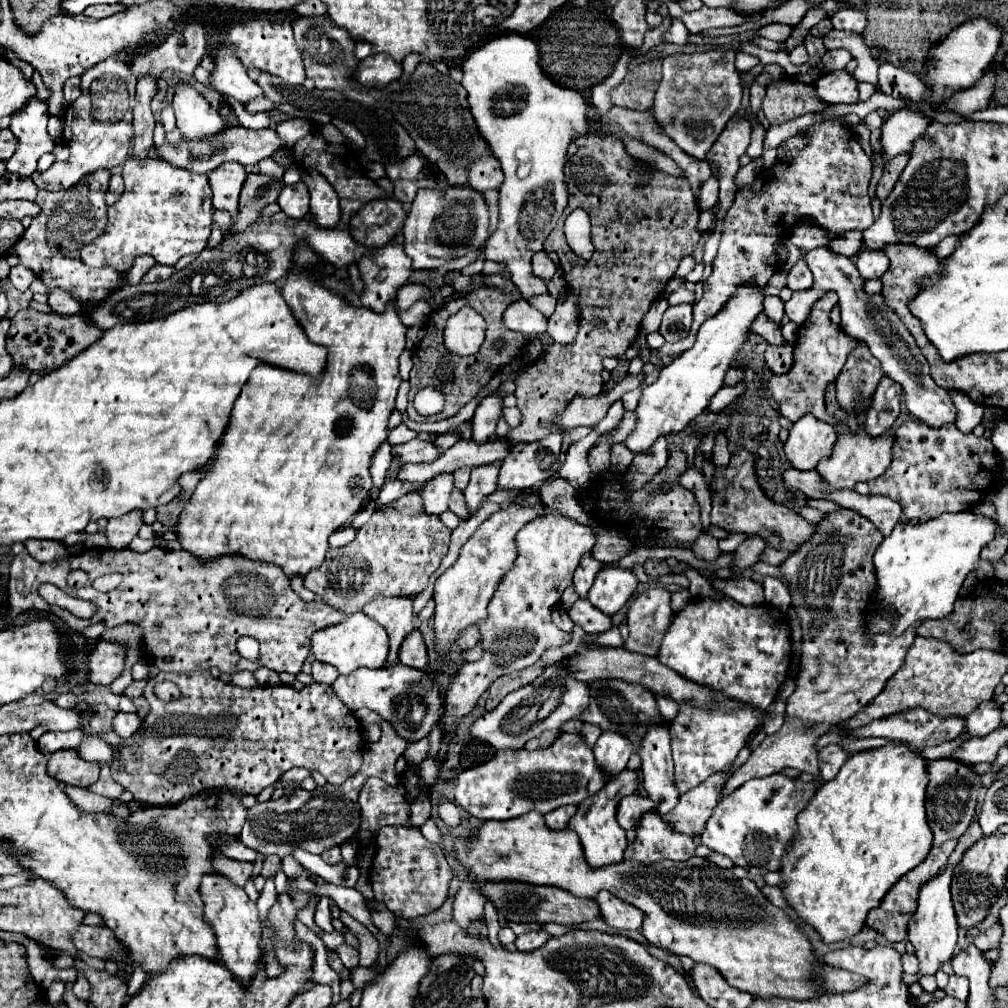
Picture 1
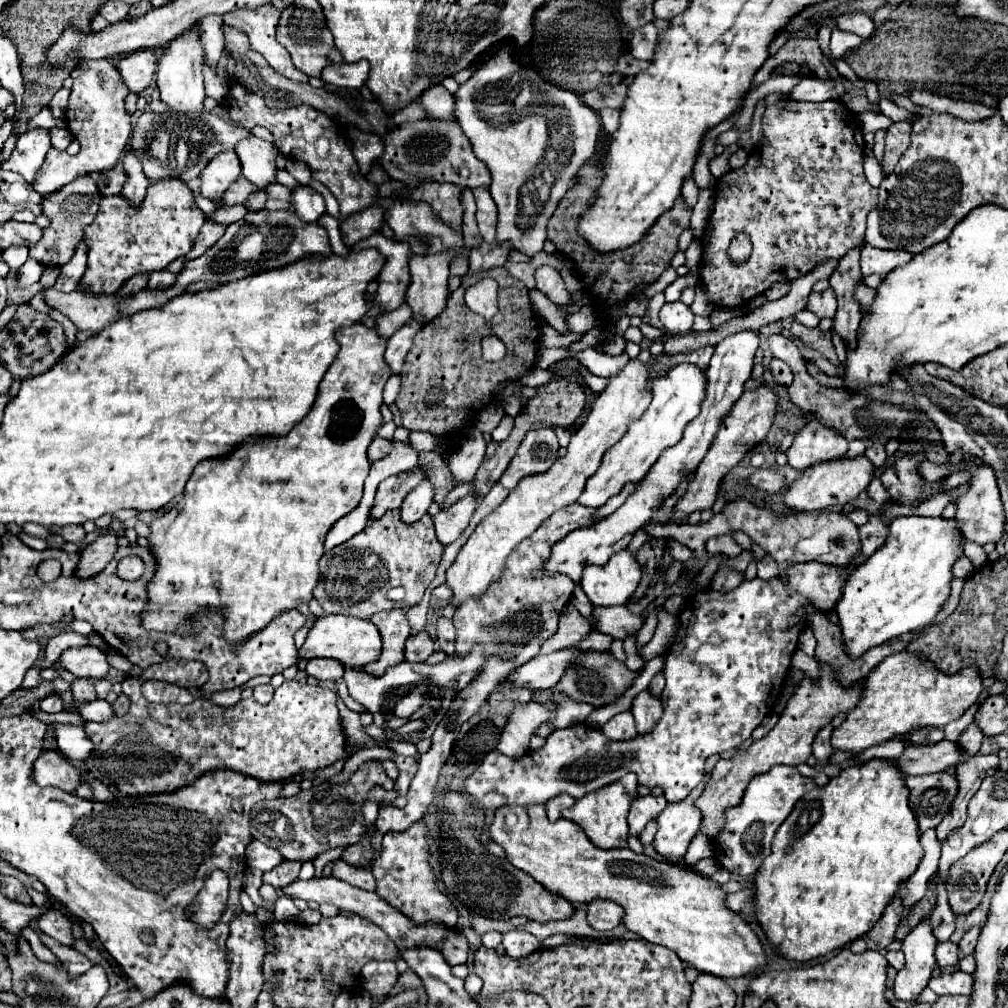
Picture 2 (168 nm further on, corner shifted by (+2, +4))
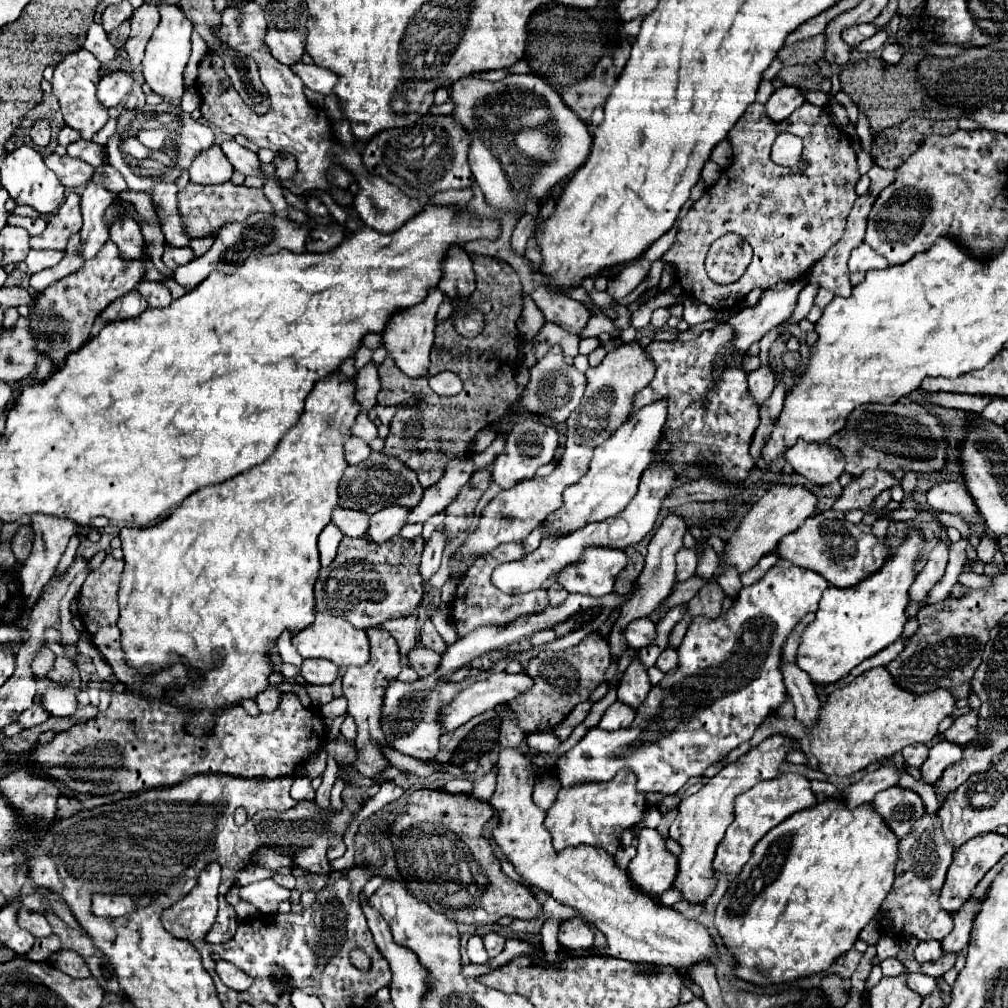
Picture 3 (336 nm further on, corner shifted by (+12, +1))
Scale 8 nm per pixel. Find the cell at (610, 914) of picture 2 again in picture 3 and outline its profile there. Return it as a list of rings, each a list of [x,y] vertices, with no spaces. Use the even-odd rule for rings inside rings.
[[[572,917],[560,923],[558,943],[568,949],[588,949],[594,943],[594,933],[586,923],[586,919]]]

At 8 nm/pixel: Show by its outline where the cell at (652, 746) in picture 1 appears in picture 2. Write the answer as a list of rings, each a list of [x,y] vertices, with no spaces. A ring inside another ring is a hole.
[[[642,690],[634,698],[630,712],[636,718],[638,734],[644,734],[644,732],[650,732],[652,726],[660,720],[660,716],[662,716],[662,702],[656,700],[656,696],[650,690]]]

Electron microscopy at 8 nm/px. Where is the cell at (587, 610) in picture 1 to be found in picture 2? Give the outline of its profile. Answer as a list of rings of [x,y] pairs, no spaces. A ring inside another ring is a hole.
[[[610,606],[610,608],[596,608],[596,630],[602,634],[610,634],[612,638],[628,638],[636,636],[644,624],[642,616],[632,614],[626,606]]]

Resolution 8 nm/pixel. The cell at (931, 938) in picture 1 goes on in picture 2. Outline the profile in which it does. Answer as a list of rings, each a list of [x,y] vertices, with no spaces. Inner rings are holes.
[[[922,920],[904,938],[900,950],[906,956],[906,966],[896,974],[892,986],[896,1000],[912,1002],[922,994],[928,980],[932,978],[932,968],[936,966],[936,958],[934,958],[936,942],[938,940],[934,938],[928,920]]]

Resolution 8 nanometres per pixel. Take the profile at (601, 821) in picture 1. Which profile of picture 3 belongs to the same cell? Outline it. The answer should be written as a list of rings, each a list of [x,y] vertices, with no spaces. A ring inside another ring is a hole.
[[[622,769],[612,781],[606,783],[584,783],[570,789],[560,789],[556,803],[546,813],[546,827],[552,833],[554,849],[562,851],[570,845],[592,845],[616,853],[620,845],[620,835],[626,827],[634,827],[640,821],[642,805],[646,795],[636,789],[636,775],[628,769]]]

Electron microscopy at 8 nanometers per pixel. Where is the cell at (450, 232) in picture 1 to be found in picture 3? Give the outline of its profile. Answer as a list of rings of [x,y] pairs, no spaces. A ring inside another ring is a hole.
[[[432,287],[426,295],[426,299],[414,307],[394,311],[394,315],[388,319],[388,325],[384,329],[384,343],[386,349],[392,353],[396,365],[410,377],[420,377],[426,375],[426,369],[430,365],[430,349],[434,343],[434,327],[436,327],[436,311],[442,303],[444,295],[438,287]]]

